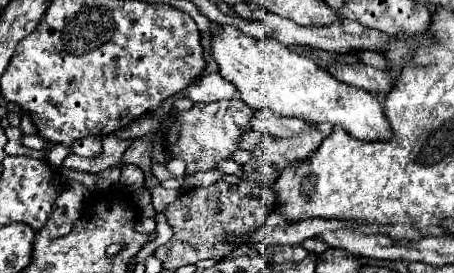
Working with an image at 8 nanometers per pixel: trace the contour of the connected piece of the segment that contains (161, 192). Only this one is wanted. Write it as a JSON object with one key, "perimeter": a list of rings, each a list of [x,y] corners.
{"perimeter":[[[152,186],[150,194],[152,194],[152,206],[154,206],[156,214],[160,214],[162,210],[166,210],[166,206],[172,204],[180,196],[178,190],[166,190],[162,186]]]}

